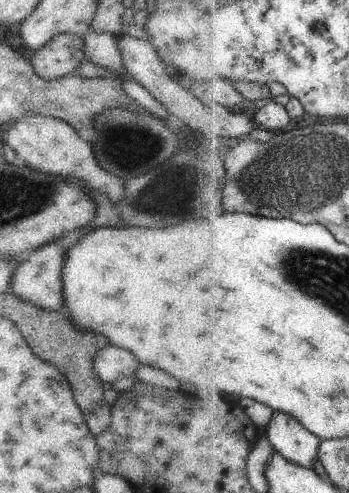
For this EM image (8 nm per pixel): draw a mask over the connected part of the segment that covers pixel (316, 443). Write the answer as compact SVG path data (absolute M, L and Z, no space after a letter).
M274 414L267 429L267 436L275 449L284 454L290 462L296 462L306 468L321 469L320 449L323 443L312 430L300 426L288 414Z

